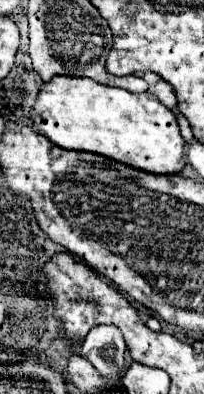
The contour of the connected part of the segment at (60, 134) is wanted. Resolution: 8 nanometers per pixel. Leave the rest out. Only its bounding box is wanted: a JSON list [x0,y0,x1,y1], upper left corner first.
[30,75,186,175]

